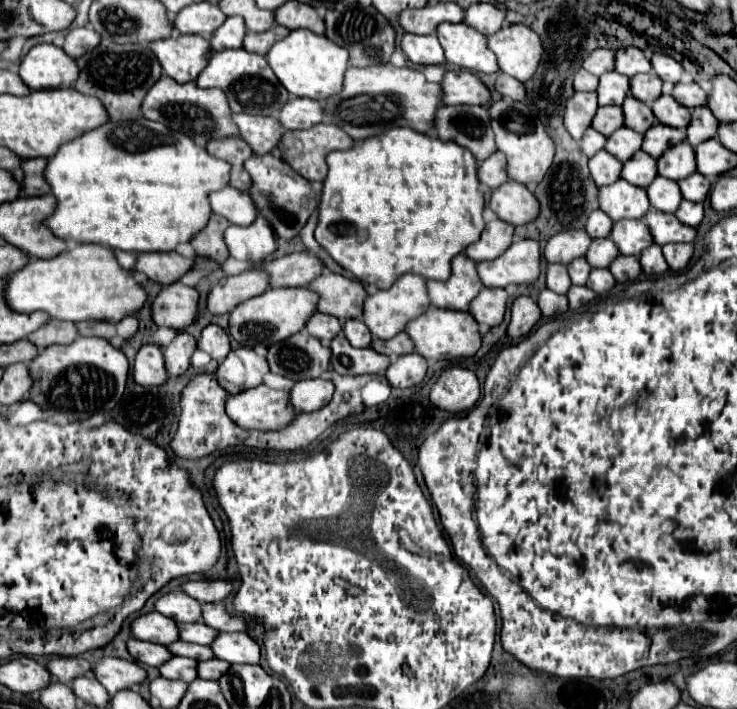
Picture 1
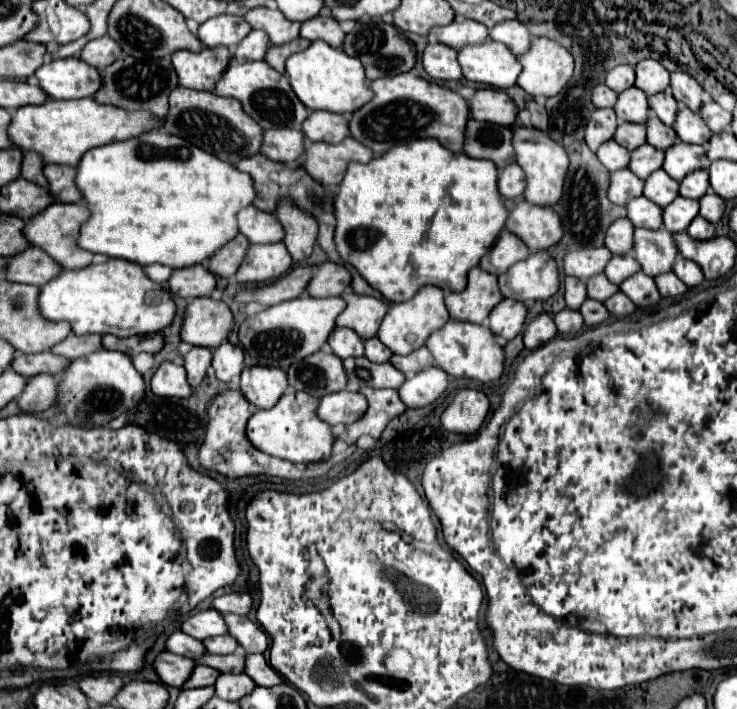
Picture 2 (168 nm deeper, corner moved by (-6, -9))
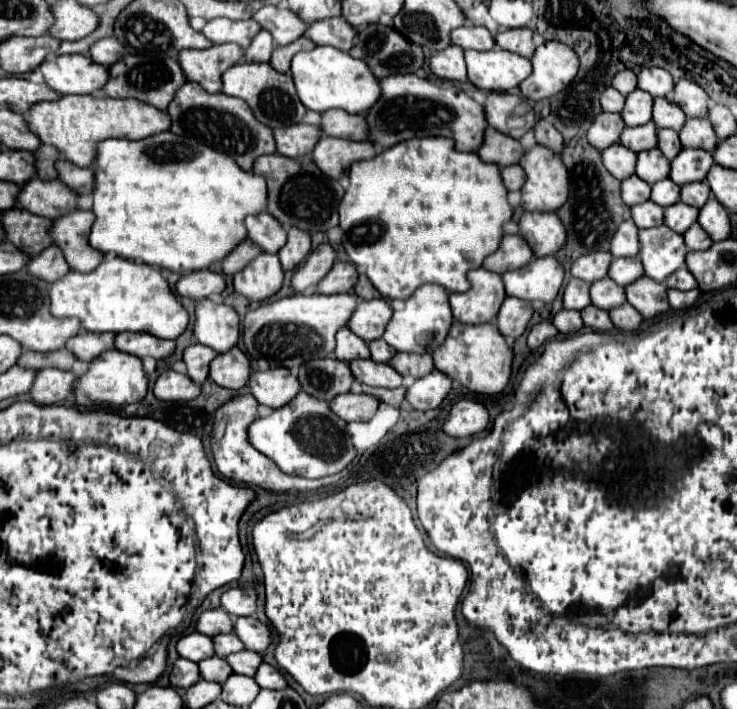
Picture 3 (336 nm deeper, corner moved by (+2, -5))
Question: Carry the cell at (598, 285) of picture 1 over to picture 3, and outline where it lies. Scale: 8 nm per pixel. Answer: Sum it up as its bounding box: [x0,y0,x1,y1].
[610,304,642,332]

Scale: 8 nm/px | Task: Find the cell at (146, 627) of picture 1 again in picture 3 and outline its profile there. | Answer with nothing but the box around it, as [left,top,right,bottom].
[178,632,216,662]

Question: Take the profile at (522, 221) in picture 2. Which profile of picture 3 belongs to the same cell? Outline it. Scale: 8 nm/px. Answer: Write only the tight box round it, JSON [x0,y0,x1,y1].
[520,212,566,256]

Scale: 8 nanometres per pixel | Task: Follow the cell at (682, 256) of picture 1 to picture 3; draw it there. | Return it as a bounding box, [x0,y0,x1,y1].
[666,266,698,290]

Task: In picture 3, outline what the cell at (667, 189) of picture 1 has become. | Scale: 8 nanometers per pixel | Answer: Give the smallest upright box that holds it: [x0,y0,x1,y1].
[664,204,698,234]

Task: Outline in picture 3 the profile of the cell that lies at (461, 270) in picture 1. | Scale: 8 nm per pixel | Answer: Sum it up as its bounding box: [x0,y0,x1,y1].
[450,268,506,324]

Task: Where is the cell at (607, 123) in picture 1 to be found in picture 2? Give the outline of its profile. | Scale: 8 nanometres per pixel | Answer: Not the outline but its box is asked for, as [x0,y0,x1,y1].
[612,122,646,150]

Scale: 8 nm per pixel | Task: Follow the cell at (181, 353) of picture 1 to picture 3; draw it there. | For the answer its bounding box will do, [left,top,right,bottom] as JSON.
[184,344,216,384]

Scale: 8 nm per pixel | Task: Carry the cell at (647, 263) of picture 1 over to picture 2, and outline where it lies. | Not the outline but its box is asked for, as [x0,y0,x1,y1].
[654,272,688,298]

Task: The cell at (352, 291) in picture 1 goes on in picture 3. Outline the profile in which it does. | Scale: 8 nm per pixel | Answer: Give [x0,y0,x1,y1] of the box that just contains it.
[348,298,392,342]

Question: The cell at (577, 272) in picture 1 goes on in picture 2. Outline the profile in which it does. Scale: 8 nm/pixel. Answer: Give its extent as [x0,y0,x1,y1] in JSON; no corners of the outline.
[586,274,618,302]

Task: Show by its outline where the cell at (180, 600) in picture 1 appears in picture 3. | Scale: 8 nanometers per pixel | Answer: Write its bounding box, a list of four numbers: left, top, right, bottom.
[198,608,234,636]

